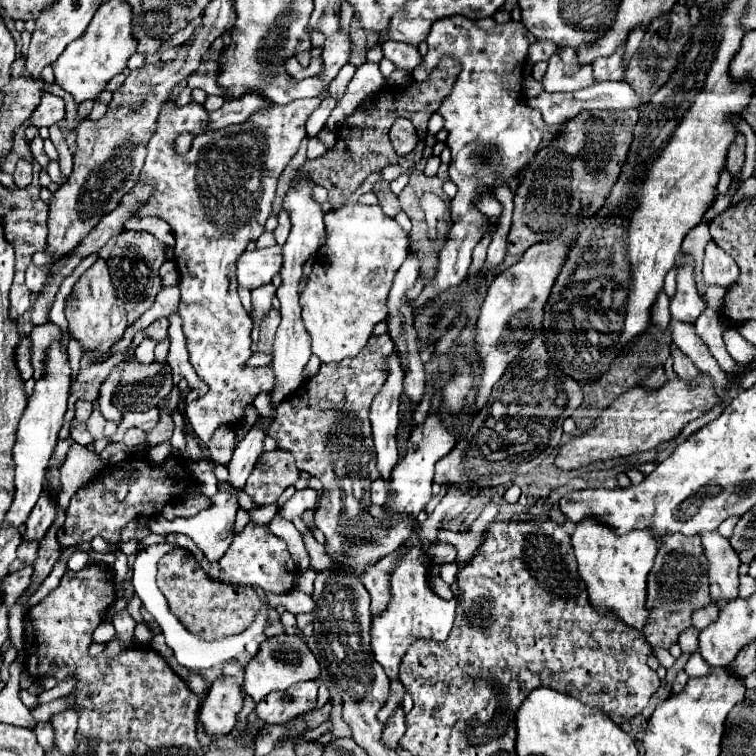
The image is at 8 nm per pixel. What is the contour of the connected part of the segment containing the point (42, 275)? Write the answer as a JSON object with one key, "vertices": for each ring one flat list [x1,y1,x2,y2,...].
{"vertices":[[30,265,28,269,26,269,26,285,28,285,28,289,30,291,34,291,34,293,40,293,40,289,44,287,44,283,46,283,46,267,36,267,36,265]]}

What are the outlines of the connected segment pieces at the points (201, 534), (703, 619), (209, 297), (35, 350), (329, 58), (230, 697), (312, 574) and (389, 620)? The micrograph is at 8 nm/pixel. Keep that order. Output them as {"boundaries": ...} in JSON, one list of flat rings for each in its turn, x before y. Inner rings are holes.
{"boundaries":[[[220,491,220,493,212,495,212,497,208,497,208,501,210,501,210,507,200,511,194,517,178,517,178,519,172,519,172,521,162,519,162,517,154,517,154,519,149,519,148,528,152,533,160,535,184,533,184,535,188,535,198,545,198,549,206,555,206,559,210,563,220,561,220,557,226,553,226,549,232,543,236,511,240,509,240,505,238,505,238,497,232,495,232,493,226,493,226,491]],[[710,603,706,609,698,609,694,615,692,615,692,627,696,627,698,631,706,629,706,625,714,623,718,619,718,605,716,603]],[[314,97,314,99,296,99,296,101,290,101,288,105,270,105,270,109,262,111,262,113,254,113,254,117,250,117,250,121,244,121,242,125,234,125,234,127,226,127,222,131,208,131,206,129,206,123,208,123,208,111,198,105,198,103,188,103,186,107,176,107,174,101,168,101,162,111,160,111,160,117,156,121,156,133,154,137,150,139,148,143,148,155,146,155,146,165,140,173,140,181,150,181,154,185,154,195,148,199,146,205,140,207,138,211,138,217,144,217,144,215,152,215,152,217,160,217,164,219,170,227,172,227,172,233,176,237,176,247,174,247,174,257,176,257,176,265,178,265,178,271,180,271,180,317,184,321,184,335,186,335,186,341,188,341,188,351,190,351,190,361,198,373,198,377,208,383,210,390,207,394,190,404,186,405,185,416,187,421,192,427,192,431,196,433,196,437,208,447,210,445,210,439,214,435,214,431,222,425,230,425,230,427,236,427,236,423,246,415,246,407,254,403,256,395,258,393,270,393,270,389,274,389,274,371,270,369,270,365,266,367,248,367,246,361,250,359,252,355,252,349,250,349,250,331,252,331,252,321,250,321,250,315,248,311,242,307,240,303,240,297,238,297,238,283,236,283,236,261,238,257,246,251,246,245,250,241,256,241,262,233,264,233,264,223,266,219,270,217,272,213,272,201,274,201,274,193,276,193,276,183,278,183,278,177,280,173,284,171,284,167,290,163,290,159,296,155,298,147,300,147,300,141,306,137,306,119,308,115,320,105,320,97],[180,133,192,133,194,135,194,143,192,143,192,149,186,153,186,155,178,155,174,151,174,139,180,135]],[[46,323,46,325,40,325,40,327,32,329,30,339,32,339,32,369,35,380,42,377,44,357,46,357,44,351,46,351,48,343,58,341,60,337,62,337,62,331,60,331,60,327,56,327,54,323]],[[338,29,334,35,328,35,326,43,324,43,324,51,322,51,324,69,318,77,324,83,330,83,338,75,338,71,348,63,350,53,352,53,350,35,346,35,342,29]],[[220,675,208,689,198,711,198,721,202,723,208,737,224,737,236,725,236,717,242,711,242,677]],[[306,569,298,574,295,579,295,586,298,590,304,591,308,595,312,595,314,589,314,581,316,578,316,571,314,569]],[[416,531,406,539,404,545,408,545,408,551,406,555,402,555,400,563,392,573,392,601,388,609,372,621,372,631,370,631,374,657,390,679,398,677,400,659,416,639,446,641,454,625,454,609,456,609,456,601,444,601,432,591,428,583,430,559,422,553]]]}

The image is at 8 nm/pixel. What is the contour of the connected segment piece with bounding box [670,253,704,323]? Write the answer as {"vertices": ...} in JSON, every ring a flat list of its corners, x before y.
{"vertices":[[688,255,688,265,686,267,678,267,678,289,674,299,670,301,670,311,672,311,672,319,678,321,688,321,694,323,700,313,704,311,704,303,696,291,696,283,694,283,694,259,692,255]]}

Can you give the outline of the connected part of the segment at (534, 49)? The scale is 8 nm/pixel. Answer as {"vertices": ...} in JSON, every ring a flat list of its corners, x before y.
{"vertices":[[534,41,528,49,528,63,538,63,538,61,548,61,550,59,550,53,556,53,554,51,556,45,552,41]]}

